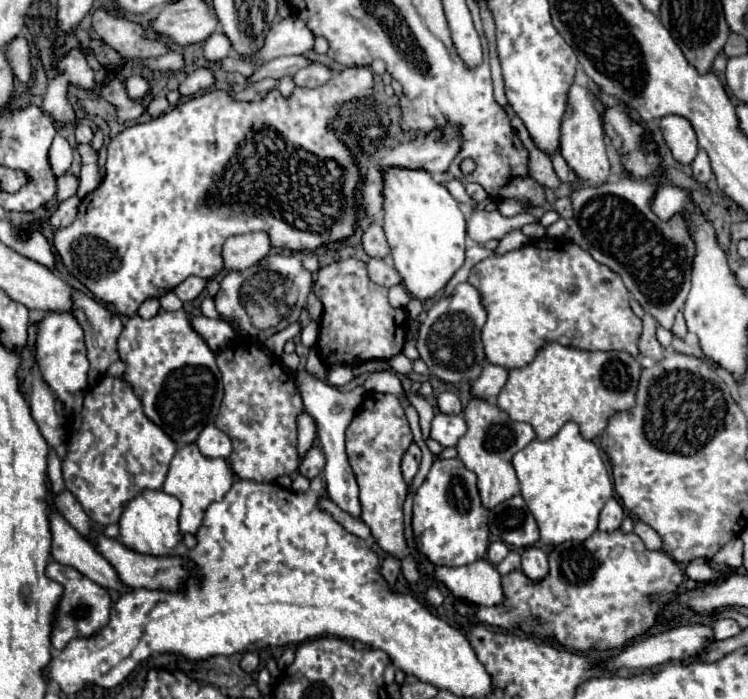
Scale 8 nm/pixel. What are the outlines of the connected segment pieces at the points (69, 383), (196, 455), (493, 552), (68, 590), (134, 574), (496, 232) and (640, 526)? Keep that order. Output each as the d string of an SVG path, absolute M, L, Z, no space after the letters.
M47 313L39 321L39 337L37 337L37 349L35 359L41 367L43 379L51 385L53 391L57 391L57 399L63 403L67 413L79 413L83 407L83 397L87 393L89 381L89 359L83 339L83 329L71 317L71 313Z
M195 443L191 445L183 445L175 457L171 459L169 465L169 473L167 479L163 483L163 491L177 497L181 501L181 515L179 515L179 527L183 533L197 533L199 525L203 525L203 517L205 517L205 509L215 503L221 501L225 497L225 493L231 489L235 481L235 475L231 471L231 467L227 465L225 459L211 459L211 457L203 457L197 449Z
M495 541L495 543L491 543L489 549L487 549L487 559L489 559L493 565L497 565L499 561L503 561L503 559L507 557L507 553L509 553L509 547L507 547L503 541Z
M49 561L45 573L53 581L61 583L65 589L63 599L61 599L57 613L55 613L55 623L53 623L53 633L51 633L51 645L57 651L65 649L69 645L69 641L73 641L73 639L93 637L95 633L99 633L99 629L103 629L103 625L107 625L109 611L111 611L111 597L109 597L107 589L103 589L101 585L83 577L77 569L71 569L67 565L59 565L57 561Z
M103 533L97 537L95 549L115 567L119 573L121 581L133 589L179 589L183 585L183 561L179 561L179 555L173 557L151 557L151 555L141 555L137 551L127 549L115 539L107 539Z
M473 211L467 233L473 241L485 243L489 239L503 239L507 233L517 231L526 224L535 223L538 220L529 212L515 215L515 217L501 217L499 211L487 213L487 211Z
M637 521L637 523L635 523L635 533L643 539L643 543L647 545L647 549L651 549L651 551L661 549L661 537L659 537L649 525Z

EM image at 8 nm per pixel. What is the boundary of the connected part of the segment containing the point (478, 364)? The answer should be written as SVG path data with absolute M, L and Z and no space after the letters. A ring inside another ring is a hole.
M469 281L459 283L447 299L439 299L429 311L419 327L417 351L431 373L435 373L445 383L475 381L483 367L489 363L483 353L481 329L487 321L487 307L483 305L481 293Z

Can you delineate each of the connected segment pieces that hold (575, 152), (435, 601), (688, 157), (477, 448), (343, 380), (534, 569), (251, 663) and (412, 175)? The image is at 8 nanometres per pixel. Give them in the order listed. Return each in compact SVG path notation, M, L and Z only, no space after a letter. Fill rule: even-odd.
M571 85L569 89L569 101L567 111L561 125L561 155L567 161L567 165L575 171L579 179L583 179L587 185L603 185L609 179L611 163L607 159L607 149L603 141L603 125L599 111L593 103L593 97L585 87Z
M431 585L431 587L427 589L427 593L425 593L425 599L427 599L427 601L429 601L429 605L433 605L433 607L441 605L441 603L443 603L443 599L445 599L443 589L441 589L441 587L437 587L437 585Z
M667 115L659 123L665 143L669 145L675 161L683 165L691 165L699 147L697 147L697 137L691 127L691 123L685 117L679 115Z
M473 397L465 411L463 411L463 419L467 423L467 433L459 439L457 443L457 453L459 459L463 461L463 465L473 471L477 475L477 487L481 493L481 501L485 509L493 509L495 505L511 499L515 493L519 493L519 481L515 475L515 469L511 465L511 457L523 449L529 441L535 439L535 431L529 423L519 423L519 421L511 421L511 417L507 413L503 413L503 409L499 409L499 405L487 401L487 399L479 399Z
M351 365L331 367L331 369L327 369L327 379L333 385L347 385L353 379L353 369L351 369Z
M527 547L521 553L521 569L529 579L541 579L547 575L547 555L539 547Z
M245 653L241 659L241 669L247 673L253 673L253 671L257 671L257 667L259 667L259 655L257 653Z
M385 171L383 229L391 247L395 269L401 275L405 289L421 301L435 297L465 261L465 219L457 201L467 203L469 197L463 183L457 179L445 181L443 185L435 183L427 171Z

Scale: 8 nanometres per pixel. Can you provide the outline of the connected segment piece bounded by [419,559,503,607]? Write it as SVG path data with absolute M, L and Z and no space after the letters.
M479 559L465 567L435 567L429 561L419 565L419 571L423 575L435 571L435 577L457 597L467 599L473 605L499 605L503 601L503 589L501 589L501 575L497 569L485 561Z

